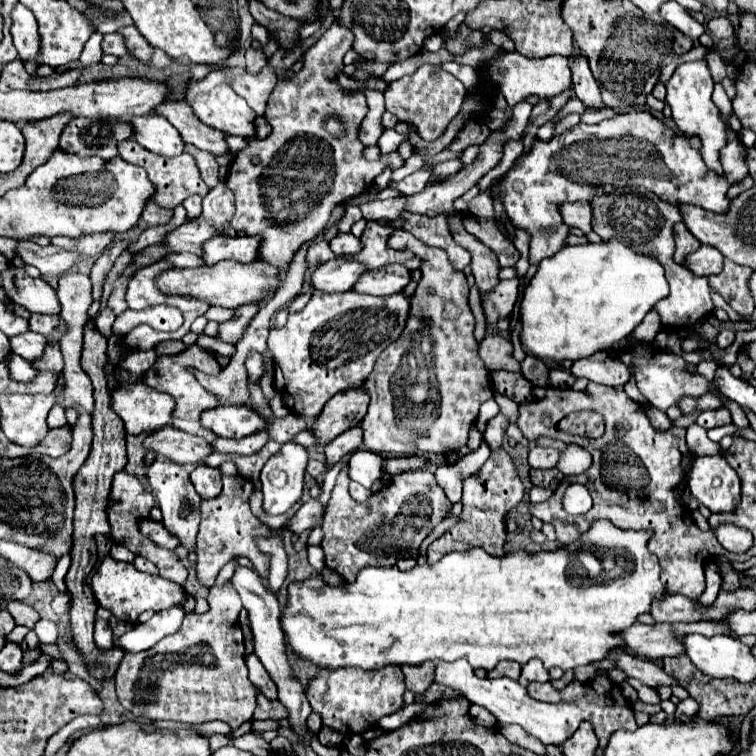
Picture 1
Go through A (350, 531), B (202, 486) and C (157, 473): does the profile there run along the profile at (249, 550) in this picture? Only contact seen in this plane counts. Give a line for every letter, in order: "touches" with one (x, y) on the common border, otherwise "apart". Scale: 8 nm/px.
A: apart
B: touches (220, 490)
C: touches (198, 526)

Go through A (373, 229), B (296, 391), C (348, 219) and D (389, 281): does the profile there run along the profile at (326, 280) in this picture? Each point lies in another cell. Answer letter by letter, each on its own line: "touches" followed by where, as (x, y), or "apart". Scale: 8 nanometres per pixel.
A: touches (359, 262)
B: touches (333, 291)
C: apart
D: touches (358, 279)

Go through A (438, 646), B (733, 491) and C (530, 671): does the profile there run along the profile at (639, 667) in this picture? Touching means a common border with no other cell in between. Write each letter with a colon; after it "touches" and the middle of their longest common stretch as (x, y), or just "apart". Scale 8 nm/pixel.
A: touches (615, 649)
B: apart
C: apart

